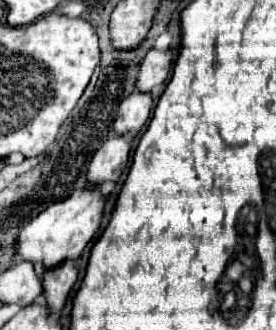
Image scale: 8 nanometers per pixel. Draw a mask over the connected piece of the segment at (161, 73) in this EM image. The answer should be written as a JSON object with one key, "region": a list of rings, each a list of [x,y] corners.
{"region":[[[150,49],[144,63],[140,65],[136,89],[148,93],[156,85],[162,85],[170,73],[170,65],[172,65],[172,53],[170,51]]]}

